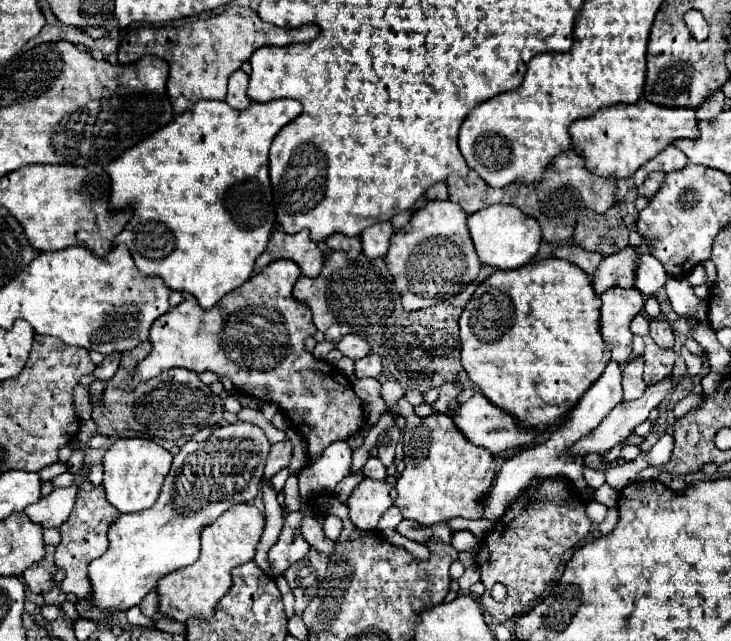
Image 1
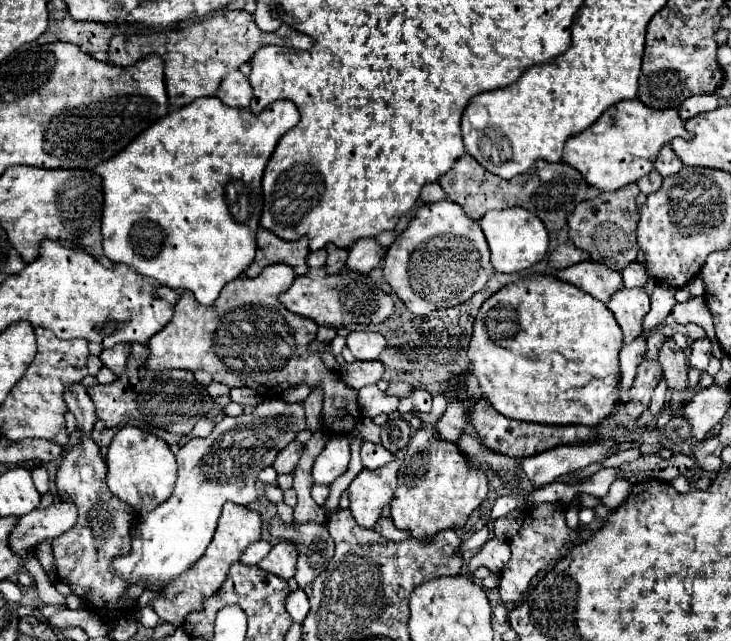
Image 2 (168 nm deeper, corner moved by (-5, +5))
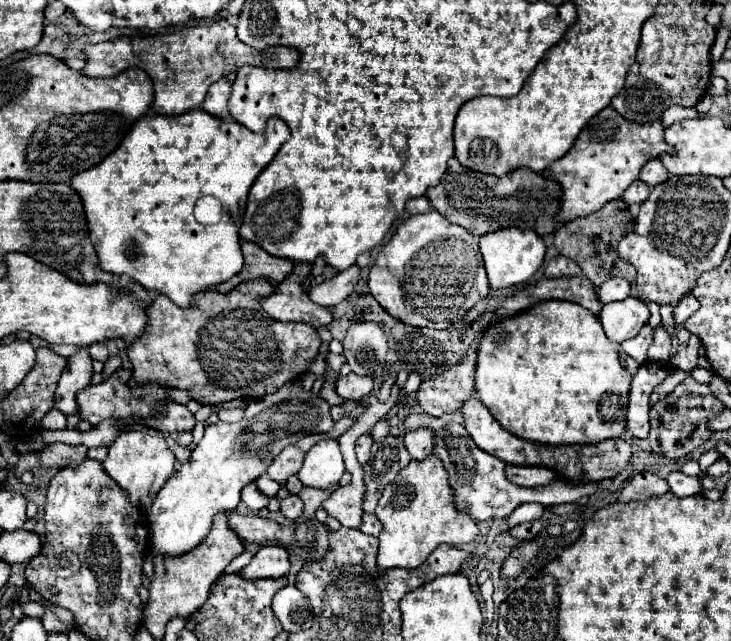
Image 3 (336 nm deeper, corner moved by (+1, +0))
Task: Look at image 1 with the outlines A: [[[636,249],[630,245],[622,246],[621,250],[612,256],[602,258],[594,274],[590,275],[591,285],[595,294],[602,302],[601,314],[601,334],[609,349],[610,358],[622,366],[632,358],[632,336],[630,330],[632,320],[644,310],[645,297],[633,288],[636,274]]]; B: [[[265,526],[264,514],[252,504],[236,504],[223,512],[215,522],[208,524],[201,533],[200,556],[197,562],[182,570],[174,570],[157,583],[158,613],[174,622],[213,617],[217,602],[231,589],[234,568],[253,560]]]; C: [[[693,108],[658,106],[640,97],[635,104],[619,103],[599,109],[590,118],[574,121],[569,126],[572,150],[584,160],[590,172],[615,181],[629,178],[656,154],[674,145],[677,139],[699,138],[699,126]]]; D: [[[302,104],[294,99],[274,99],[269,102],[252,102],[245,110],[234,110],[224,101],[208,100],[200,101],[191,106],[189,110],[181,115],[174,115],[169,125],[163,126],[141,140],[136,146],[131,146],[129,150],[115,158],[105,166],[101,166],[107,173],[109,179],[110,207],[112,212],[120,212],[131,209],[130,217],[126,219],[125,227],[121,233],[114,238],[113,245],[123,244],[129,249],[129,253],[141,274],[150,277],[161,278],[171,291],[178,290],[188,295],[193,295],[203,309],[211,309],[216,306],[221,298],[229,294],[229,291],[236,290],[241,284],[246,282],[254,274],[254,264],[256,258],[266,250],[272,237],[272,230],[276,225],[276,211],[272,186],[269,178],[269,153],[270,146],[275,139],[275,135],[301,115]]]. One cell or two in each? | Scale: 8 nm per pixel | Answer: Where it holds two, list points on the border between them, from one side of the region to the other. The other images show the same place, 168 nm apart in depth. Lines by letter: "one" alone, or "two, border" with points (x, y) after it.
A: two, border (632, 287), (610, 287), (600, 297)
B: one
C: one
D: one

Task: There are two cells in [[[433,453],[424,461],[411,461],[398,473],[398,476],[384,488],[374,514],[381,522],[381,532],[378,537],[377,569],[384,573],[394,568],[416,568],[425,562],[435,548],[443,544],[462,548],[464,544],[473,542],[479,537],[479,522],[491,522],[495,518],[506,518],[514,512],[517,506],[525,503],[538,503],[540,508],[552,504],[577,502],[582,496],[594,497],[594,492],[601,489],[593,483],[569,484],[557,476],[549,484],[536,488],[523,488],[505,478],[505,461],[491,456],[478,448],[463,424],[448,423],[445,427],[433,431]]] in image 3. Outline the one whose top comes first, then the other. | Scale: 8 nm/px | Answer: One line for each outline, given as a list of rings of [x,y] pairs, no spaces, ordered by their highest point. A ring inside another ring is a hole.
[[[448,423],[445,427],[433,431],[433,437],[433,454],[444,463],[449,489],[453,491],[454,509],[457,513],[472,518],[475,523],[487,523],[495,518],[506,518],[517,506],[525,503],[538,503],[540,508],[546,508],[552,504],[575,503],[582,496],[594,497],[594,492],[601,489],[600,485],[593,483],[569,484],[559,476],[549,484],[536,486],[536,488],[523,488],[505,478],[505,461],[478,448],[463,424]]]
[[[433,453],[424,461],[409,463],[384,488],[375,508],[374,514],[382,526],[377,536],[377,569],[381,573],[394,568],[416,568],[438,546],[449,544],[462,548],[479,537],[477,523],[454,509],[453,491],[449,489],[444,463]]]

